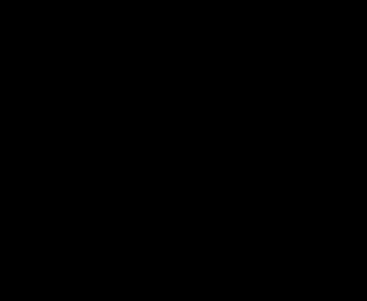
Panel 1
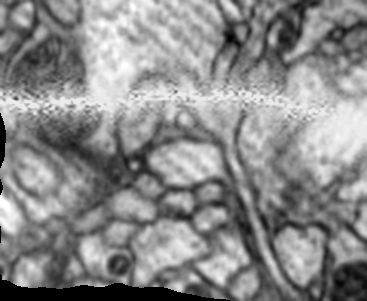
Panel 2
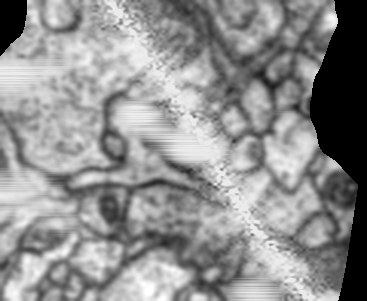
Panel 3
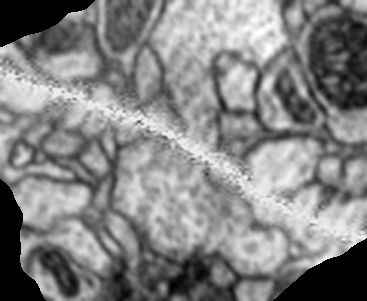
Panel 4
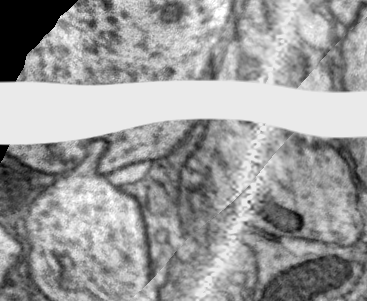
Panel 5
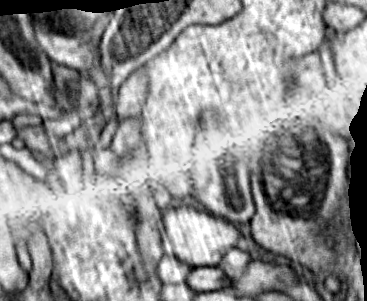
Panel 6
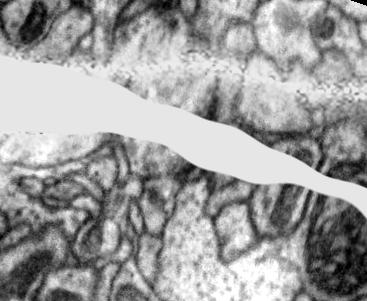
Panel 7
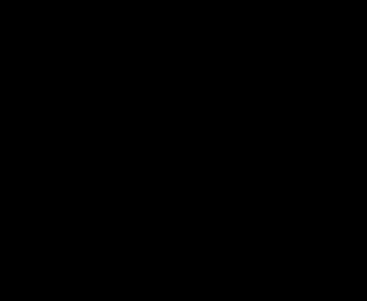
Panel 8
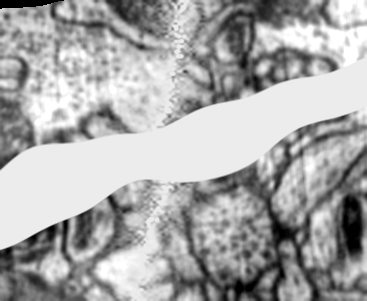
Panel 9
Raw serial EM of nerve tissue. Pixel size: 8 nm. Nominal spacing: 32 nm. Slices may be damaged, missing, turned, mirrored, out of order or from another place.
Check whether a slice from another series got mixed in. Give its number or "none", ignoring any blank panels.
5

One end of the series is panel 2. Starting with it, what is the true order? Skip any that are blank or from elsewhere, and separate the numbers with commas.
2, 3, 9, 7, 6, 4

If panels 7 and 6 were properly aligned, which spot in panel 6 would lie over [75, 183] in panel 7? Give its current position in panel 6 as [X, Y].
[43, 148]

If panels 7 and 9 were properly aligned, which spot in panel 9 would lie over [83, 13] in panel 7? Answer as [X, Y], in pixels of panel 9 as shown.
[314, 266]

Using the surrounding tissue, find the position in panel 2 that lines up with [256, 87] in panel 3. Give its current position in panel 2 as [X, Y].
[110, 202]

